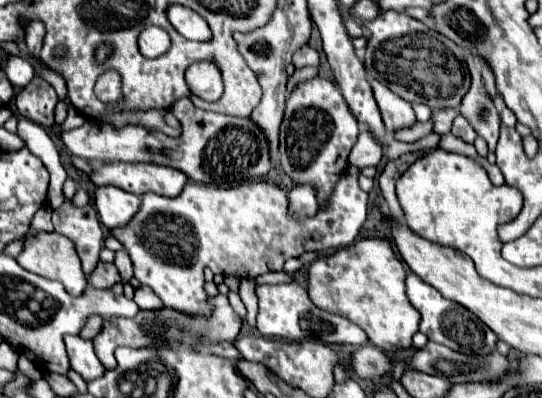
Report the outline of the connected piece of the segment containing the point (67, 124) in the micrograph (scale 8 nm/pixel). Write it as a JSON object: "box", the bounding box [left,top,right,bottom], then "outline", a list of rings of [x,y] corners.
{"box":[58,109,84,131],"outline":[[[70,109],[70,115],[66,117],[66,121],[62,123],[62,125],[58,125],[62,131],[66,131],[66,129],[76,129],[76,127],[80,127],[84,123],[84,117],[76,111],[76,109]]]}

